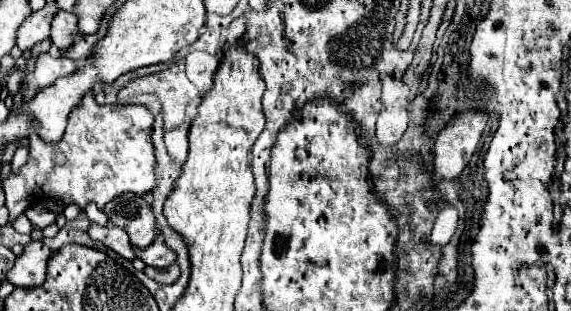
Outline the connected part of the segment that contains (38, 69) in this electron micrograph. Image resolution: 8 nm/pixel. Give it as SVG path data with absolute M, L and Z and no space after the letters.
M48 52L46 54L40 54L36 58L36 66L34 70L26 76L24 80L24 86L22 86L22 102L26 104L30 98L34 98L42 88L48 88L54 84L56 78L62 78L62 76L72 76L74 72L78 70L76 62L72 58L66 58L66 56L50 56Z

